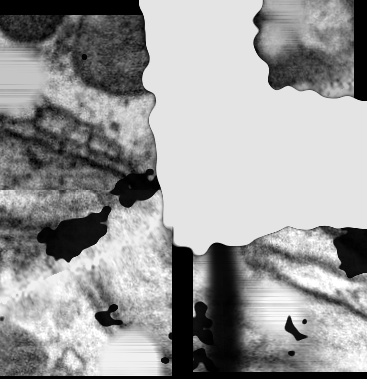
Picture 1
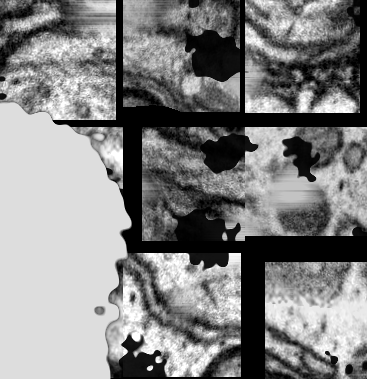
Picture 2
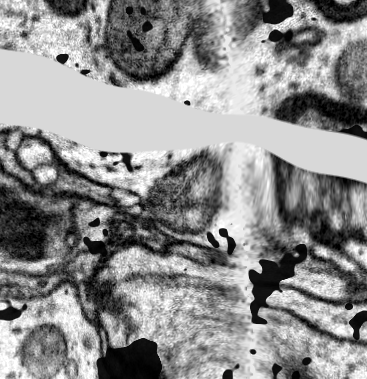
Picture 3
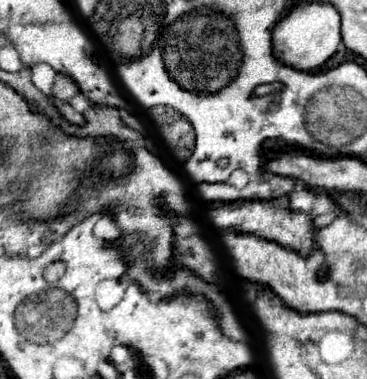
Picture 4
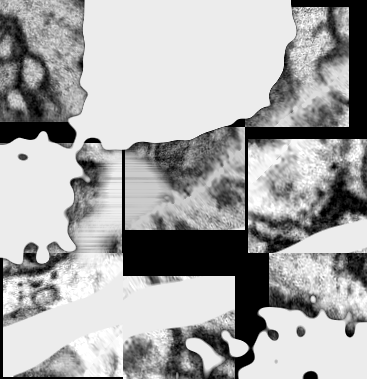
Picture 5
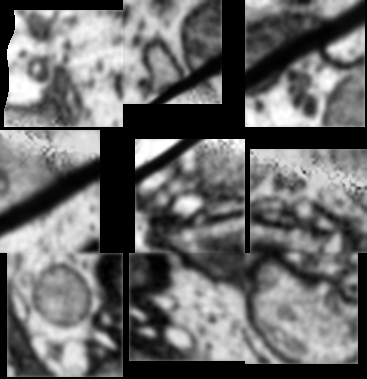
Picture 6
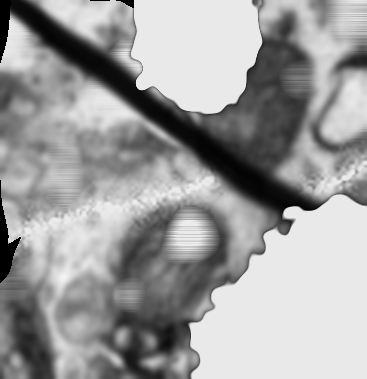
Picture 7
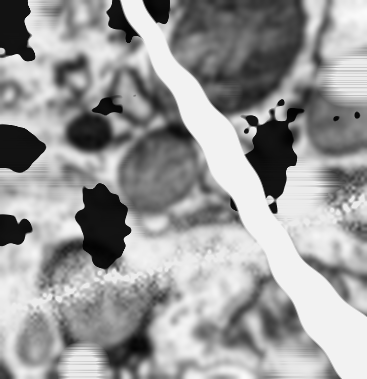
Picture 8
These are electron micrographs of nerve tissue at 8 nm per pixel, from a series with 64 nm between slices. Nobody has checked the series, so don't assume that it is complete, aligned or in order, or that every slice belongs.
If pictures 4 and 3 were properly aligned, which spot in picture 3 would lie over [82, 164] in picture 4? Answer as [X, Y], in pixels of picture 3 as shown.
[51, 229]

